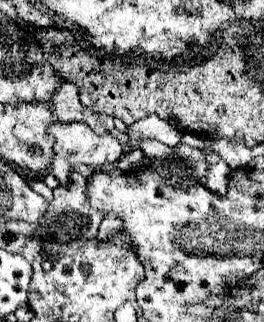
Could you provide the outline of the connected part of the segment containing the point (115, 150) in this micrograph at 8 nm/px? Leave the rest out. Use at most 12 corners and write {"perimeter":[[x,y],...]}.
{"perimeter":[[55,123],[51,173],[65,187],[75,165],[115,165],[121,143],[85,123]]}

